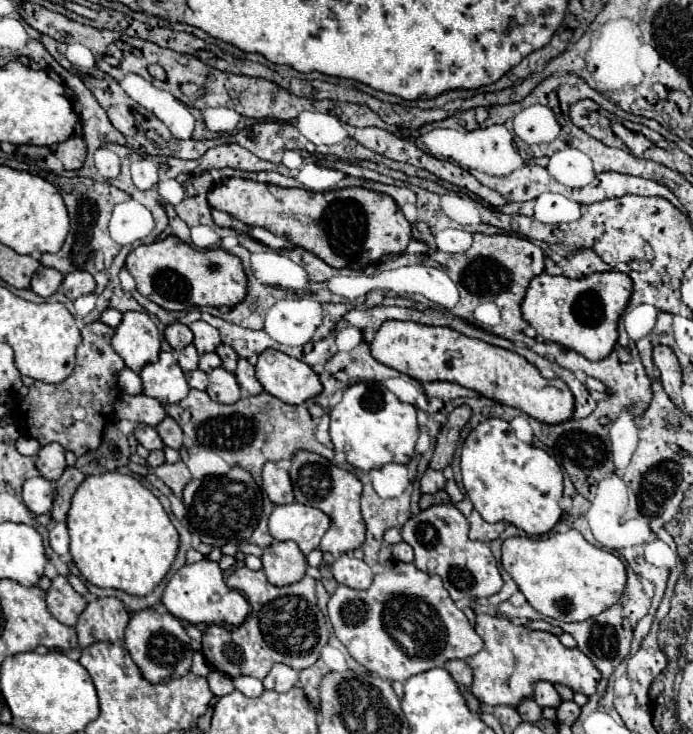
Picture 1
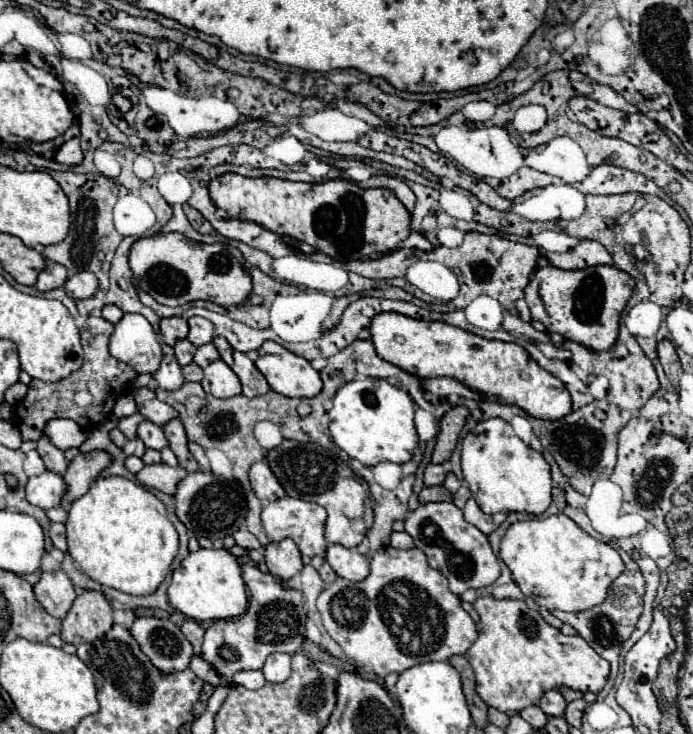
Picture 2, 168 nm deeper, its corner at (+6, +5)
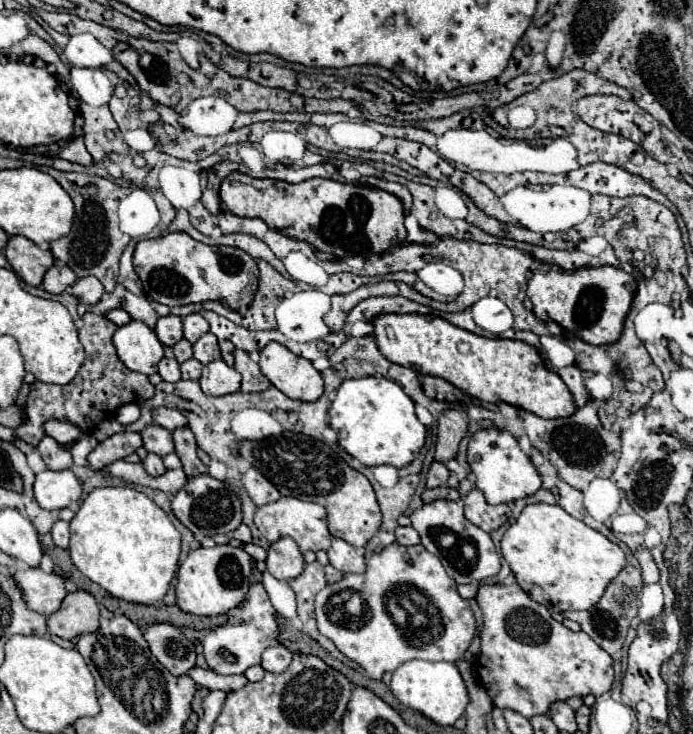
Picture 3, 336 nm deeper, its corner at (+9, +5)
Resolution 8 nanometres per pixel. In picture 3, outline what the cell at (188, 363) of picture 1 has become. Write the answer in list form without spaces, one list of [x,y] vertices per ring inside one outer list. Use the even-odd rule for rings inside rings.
[[[182,338],[176,346],[174,346],[174,356],[176,356],[176,360],[182,364],[182,362],[186,362],[186,360],[190,360],[192,358],[192,344],[186,340],[186,338]]]

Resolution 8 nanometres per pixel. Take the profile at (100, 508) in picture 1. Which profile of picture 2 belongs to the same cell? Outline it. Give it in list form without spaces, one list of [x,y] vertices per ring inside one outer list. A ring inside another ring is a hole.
[[[121,476],[97,478],[91,484],[89,492],[83,498],[73,502],[73,508],[69,510],[69,520],[65,522],[65,526],[67,526],[69,554],[77,562],[77,566],[91,580],[133,596],[153,594],[159,588],[159,584],[167,578],[171,570],[171,562],[179,550],[177,530],[169,522],[163,502],[155,498],[149,490],[145,490],[139,482],[121,478]]]

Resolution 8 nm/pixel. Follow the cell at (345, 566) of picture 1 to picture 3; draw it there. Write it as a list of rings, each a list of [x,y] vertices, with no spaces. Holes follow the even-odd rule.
[[[340,538],[332,540],[332,546],[328,548],[328,558],[330,558],[330,564],[340,572],[358,572],[360,574],[366,568],[364,552],[362,550],[358,552],[354,546],[346,544]]]

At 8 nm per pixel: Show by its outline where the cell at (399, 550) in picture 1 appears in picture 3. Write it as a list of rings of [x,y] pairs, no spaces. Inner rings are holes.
[[[398,526],[396,528],[396,542],[398,544],[402,544],[402,546],[416,546],[416,544],[420,544],[420,536],[418,536],[418,532],[414,530],[414,528],[402,528],[402,526]]]

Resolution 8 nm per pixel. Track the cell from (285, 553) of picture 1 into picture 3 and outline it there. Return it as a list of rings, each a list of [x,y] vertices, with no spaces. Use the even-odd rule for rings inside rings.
[[[280,538],[268,550],[268,572],[278,580],[292,580],[304,570],[304,558],[292,538]]]

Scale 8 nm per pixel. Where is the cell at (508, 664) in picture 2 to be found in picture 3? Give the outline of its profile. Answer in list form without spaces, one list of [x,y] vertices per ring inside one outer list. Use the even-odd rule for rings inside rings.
[[[482,584],[476,602],[484,614],[484,626],[480,630],[480,654],[476,658],[476,670],[486,688],[492,704],[500,710],[514,710],[524,718],[546,714],[548,704],[554,700],[568,700],[570,696],[602,696],[610,690],[614,680],[612,658],[584,632],[572,632],[556,622],[550,612],[534,602],[518,584]]]

